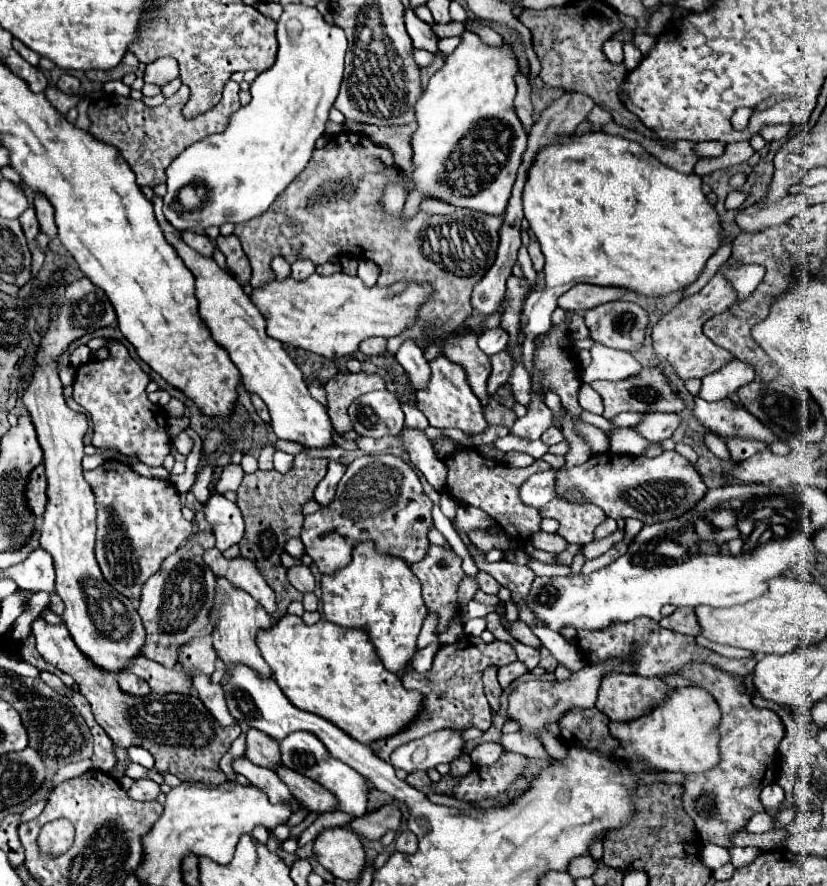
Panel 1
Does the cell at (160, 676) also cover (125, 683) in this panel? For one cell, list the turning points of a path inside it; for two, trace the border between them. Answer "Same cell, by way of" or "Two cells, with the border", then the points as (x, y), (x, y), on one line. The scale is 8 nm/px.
Two cells, with the border (129, 671), (133, 672), (137, 677), (143, 679), (143, 681), (146, 681), (149, 684), (149, 687), (151, 688), (152, 692)

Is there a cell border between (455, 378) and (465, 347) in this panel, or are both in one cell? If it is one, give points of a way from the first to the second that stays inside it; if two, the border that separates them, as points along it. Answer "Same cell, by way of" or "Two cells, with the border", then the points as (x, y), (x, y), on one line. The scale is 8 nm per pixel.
Two cells, with the border (443, 354), (449, 361), (453, 361), (453, 363), (460, 365), (460, 368), (464, 369), (468, 384), (484, 408)

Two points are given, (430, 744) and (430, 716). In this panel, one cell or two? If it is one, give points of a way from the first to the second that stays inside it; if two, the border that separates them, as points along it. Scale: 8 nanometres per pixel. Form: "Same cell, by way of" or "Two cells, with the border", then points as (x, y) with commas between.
Two cells, with the border (389, 761), (391, 753), (397, 747), (407, 744), (409, 741), (420, 739), (426, 734), (440, 731), (441, 729), (455, 728), (463, 730)

